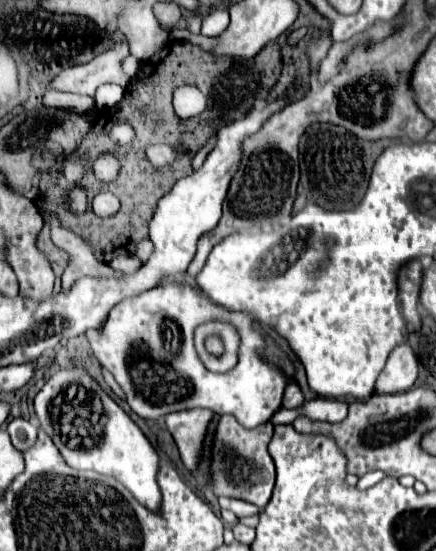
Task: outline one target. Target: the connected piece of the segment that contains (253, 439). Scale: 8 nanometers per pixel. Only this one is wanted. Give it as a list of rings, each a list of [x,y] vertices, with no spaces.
[[[221,416],[217,424],[217,434],[213,442],[213,490],[217,496],[239,498],[255,504],[257,508],[265,508],[273,484],[275,484],[275,464],[267,452],[267,444],[273,436],[273,424],[261,424],[253,430],[243,428],[235,416]]]

